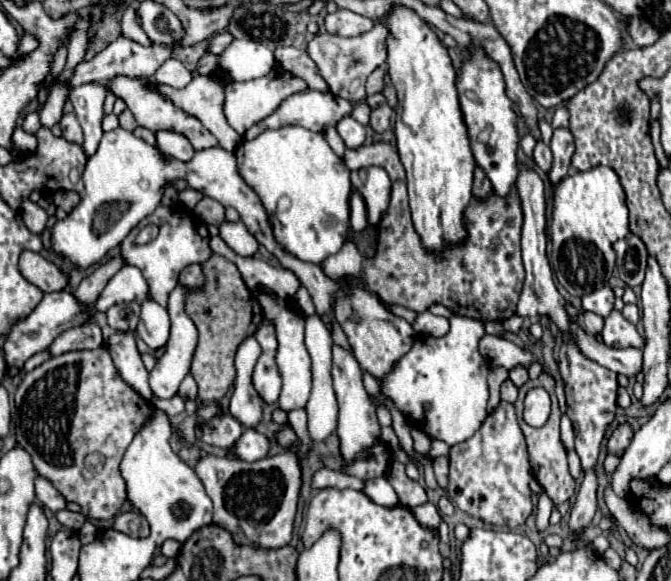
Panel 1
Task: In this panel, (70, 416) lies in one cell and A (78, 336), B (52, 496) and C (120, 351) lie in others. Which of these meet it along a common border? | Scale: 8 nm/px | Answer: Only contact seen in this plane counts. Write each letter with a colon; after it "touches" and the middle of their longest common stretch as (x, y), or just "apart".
A: touches (77, 349)
B: touches (54, 487)
C: touches (120, 373)

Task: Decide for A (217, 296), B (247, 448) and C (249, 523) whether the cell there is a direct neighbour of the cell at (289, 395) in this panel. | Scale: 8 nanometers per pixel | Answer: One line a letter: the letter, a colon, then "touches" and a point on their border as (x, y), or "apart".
A: touches (258, 304)
B: apart
C: touches (296, 409)

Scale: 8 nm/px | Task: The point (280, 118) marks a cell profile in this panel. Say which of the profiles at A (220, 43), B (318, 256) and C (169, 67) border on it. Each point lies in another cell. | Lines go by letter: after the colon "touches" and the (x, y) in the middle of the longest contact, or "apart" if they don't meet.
A: apart
B: touches (284, 126)
C: apart

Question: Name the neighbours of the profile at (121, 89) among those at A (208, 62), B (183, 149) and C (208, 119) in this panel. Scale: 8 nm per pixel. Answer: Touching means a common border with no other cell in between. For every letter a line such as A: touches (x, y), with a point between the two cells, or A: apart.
A: apart
B: touches (180, 132)
C: touches (185, 113)

